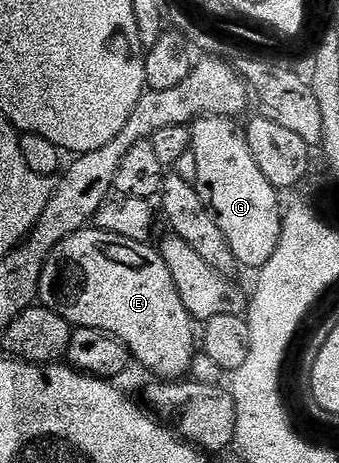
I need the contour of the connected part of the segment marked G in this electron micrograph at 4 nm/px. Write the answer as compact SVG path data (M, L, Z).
M199 118L191 123L191 154L197 156L197 180L194 182L201 200L211 209L217 220L217 228L225 232L225 240L229 240L229 248L233 248L233 256L240 267L258 268L266 264L269 256L273 256L273 248L277 248L277 240L281 240L284 211L279 210L280 191L265 180L261 168L253 160L253 152L249 152L247 131L233 118Z

